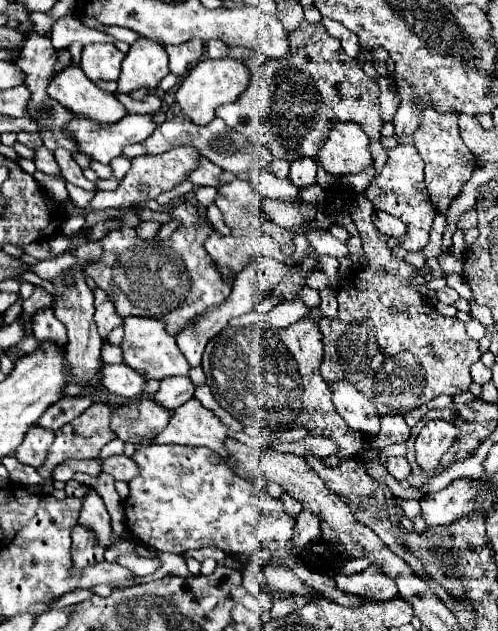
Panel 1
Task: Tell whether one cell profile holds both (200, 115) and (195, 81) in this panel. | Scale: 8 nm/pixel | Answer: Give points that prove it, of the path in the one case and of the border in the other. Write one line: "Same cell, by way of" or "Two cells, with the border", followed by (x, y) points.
Same cell, by way of (205, 102)

